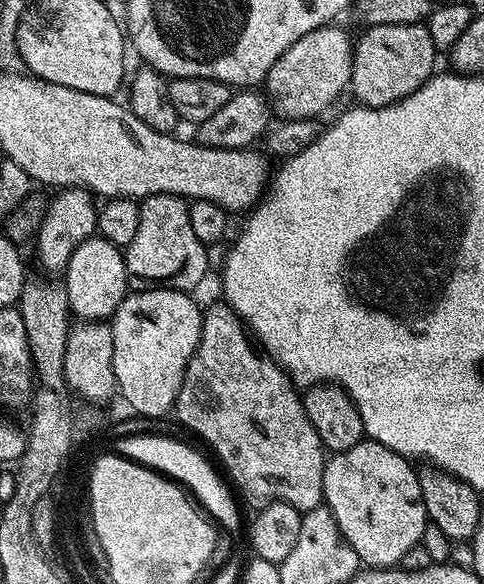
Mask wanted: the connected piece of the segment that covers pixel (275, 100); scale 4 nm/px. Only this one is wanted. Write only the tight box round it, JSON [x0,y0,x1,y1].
[263,24,354,122]

